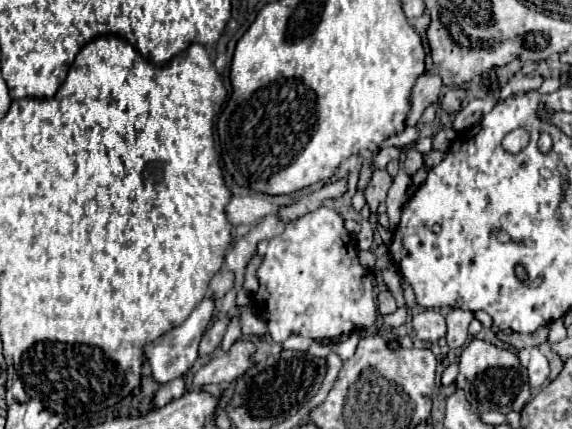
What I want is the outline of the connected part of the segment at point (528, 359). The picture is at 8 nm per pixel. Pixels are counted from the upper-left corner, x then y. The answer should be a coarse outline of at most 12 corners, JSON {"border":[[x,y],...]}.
{"border":[[538,347],[520,349],[532,389],[548,381],[550,365]]}

